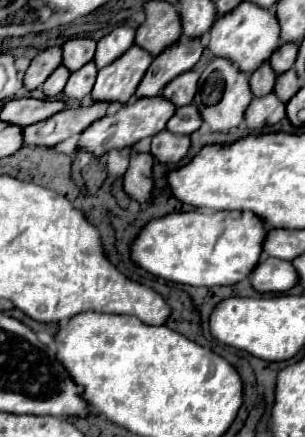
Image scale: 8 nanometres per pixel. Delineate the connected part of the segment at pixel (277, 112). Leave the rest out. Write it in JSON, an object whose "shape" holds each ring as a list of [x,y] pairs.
{"shape":[[[267,93],[263,97],[253,97],[251,105],[247,105],[247,113],[243,123],[247,129],[263,129],[267,125],[275,125],[285,117],[285,103],[275,97],[275,93]]]}

